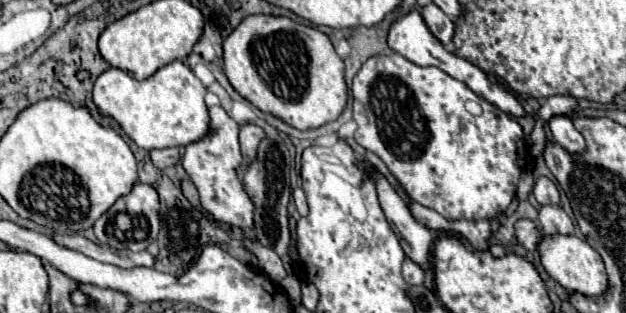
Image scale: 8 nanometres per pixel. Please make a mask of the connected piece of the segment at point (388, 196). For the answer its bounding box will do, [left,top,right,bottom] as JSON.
[372,171,434,271]

